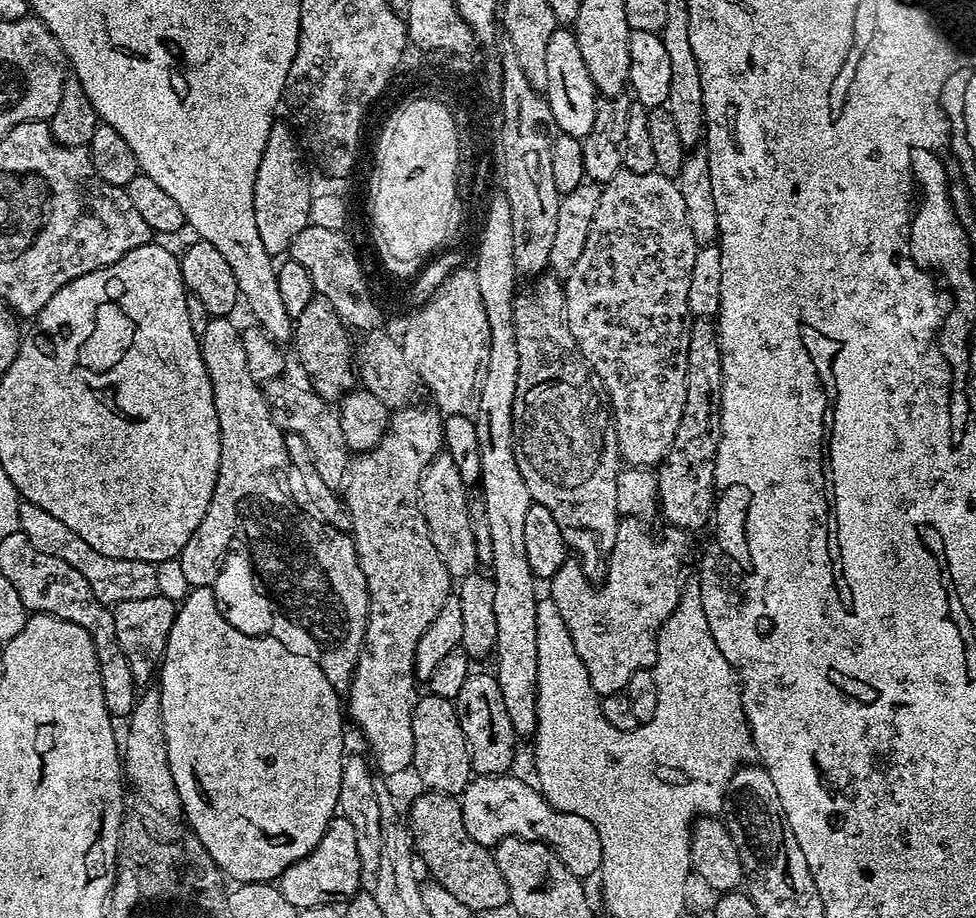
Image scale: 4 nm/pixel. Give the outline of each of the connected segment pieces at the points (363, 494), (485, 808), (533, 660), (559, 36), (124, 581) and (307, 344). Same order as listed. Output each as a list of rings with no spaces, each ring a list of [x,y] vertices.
[[[405,406],[391,413],[388,432],[382,442],[368,452],[359,453],[351,461],[342,488],[342,499],[352,519],[350,535],[356,544],[358,562],[368,587],[368,635],[346,693],[346,712],[351,723],[353,720],[360,727],[372,751],[375,771],[384,778],[393,778],[399,772],[407,773],[411,769],[414,758],[412,719],[418,699],[414,650],[418,650],[418,638],[426,634],[426,626],[434,622],[438,610],[442,610],[442,602],[446,602],[454,588],[453,577],[449,576],[446,566],[442,566],[434,542],[430,542],[430,530],[420,509],[420,479],[424,477],[426,465],[439,456],[444,447],[444,425],[441,413],[435,407],[416,407]]]
[[[513,774],[502,776],[476,776],[464,787],[458,799],[462,810],[462,822],[466,822],[466,834],[474,838],[474,842],[485,846],[495,846],[500,840],[505,840],[511,836],[517,836],[523,840],[539,840],[549,845],[556,857],[570,870],[570,874],[581,878],[595,877],[600,871],[600,863],[603,862],[602,842],[599,840],[598,832],[586,818],[578,818],[578,814],[566,814],[558,812],[544,800],[539,787],[527,784],[524,780],[519,780]]]
[[[504,198],[500,204],[492,207],[492,217],[486,222],[484,228],[479,229],[478,243],[475,245],[474,254],[479,259],[480,279],[478,279],[478,290],[482,293],[482,306],[486,306],[486,322],[490,322],[490,359],[486,361],[486,379],[482,382],[482,398],[478,398],[478,410],[475,414],[476,429],[478,430],[478,450],[482,453],[482,474],[478,485],[486,502],[486,514],[490,525],[490,546],[494,549],[494,558],[490,565],[490,575],[494,582],[494,618],[498,621],[498,638],[494,649],[494,675],[498,686],[502,690],[502,699],[506,705],[506,711],[510,713],[510,722],[514,726],[517,737],[528,738],[535,737],[536,723],[538,722],[538,694],[536,693],[536,683],[538,682],[538,614],[536,613],[536,602],[538,593],[536,593],[536,584],[538,578],[530,570],[530,562],[526,559],[526,542],[524,540],[524,520],[530,506],[534,503],[530,490],[526,490],[526,478],[522,478],[522,470],[518,470],[516,459],[514,458],[514,390],[518,386],[518,338],[514,338],[514,306],[516,305],[516,294],[518,291],[518,273],[514,266],[514,226],[510,225],[508,219],[508,210],[510,206],[504,203]]]
[[[557,26],[550,38],[550,46],[546,50],[546,86],[548,105],[550,110],[554,110],[554,122],[561,133],[581,138],[590,134],[590,126],[594,126],[598,93],[590,78],[590,70],[586,70],[582,50],[578,50],[578,38],[571,27]]]
[[[21,503],[18,510],[20,519],[20,531],[34,542],[37,550],[42,550],[42,554],[54,554],[54,558],[62,558],[62,562],[67,562],[90,582],[90,590],[94,590],[94,595],[98,597],[98,602],[109,606],[115,606],[118,602],[135,602],[138,598],[150,598],[158,593],[158,574],[156,565],[141,560],[123,560],[122,558],[106,558],[106,554],[98,554],[94,546],[89,546],[84,539],[78,538],[74,530],[69,530],[58,518],[51,514],[46,514],[42,506]]]
[[[316,294],[294,320],[291,343],[296,344],[296,356],[308,374],[313,390],[329,402],[337,401],[353,391],[358,382],[354,346],[351,346],[348,334],[349,329],[332,302],[320,294]]]

